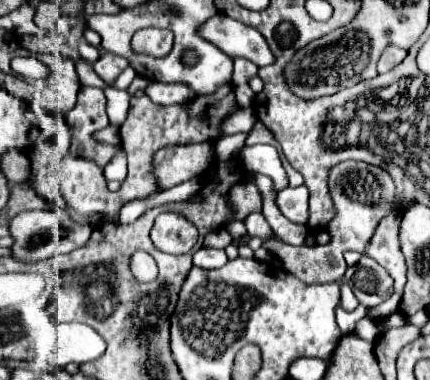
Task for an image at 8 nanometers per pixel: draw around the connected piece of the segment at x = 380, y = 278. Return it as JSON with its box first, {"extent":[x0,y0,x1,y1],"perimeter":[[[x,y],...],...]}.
{"extent":[344,255,394,307],"perimeter":[[[366,255],[356,265],[348,267],[344,279],[348,279],[348,285],[364,307],[380,305],[382,301],[390,299],[394,291],[394,281],[388,271]]]}

